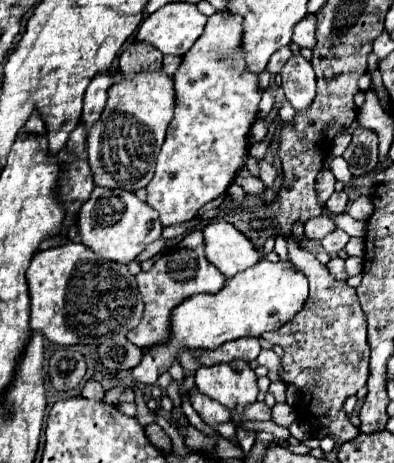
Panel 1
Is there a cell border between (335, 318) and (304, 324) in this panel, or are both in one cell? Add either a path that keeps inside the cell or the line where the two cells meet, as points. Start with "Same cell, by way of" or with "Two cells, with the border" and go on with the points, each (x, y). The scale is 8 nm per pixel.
Same cell, by way of (319, 320)

